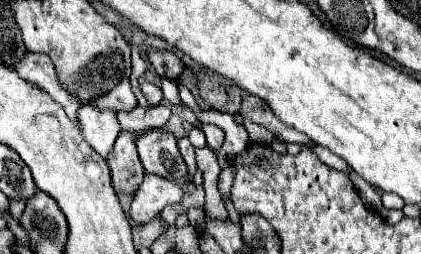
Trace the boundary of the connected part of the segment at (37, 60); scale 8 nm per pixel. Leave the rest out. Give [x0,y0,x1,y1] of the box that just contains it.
[17,52,83,126]

